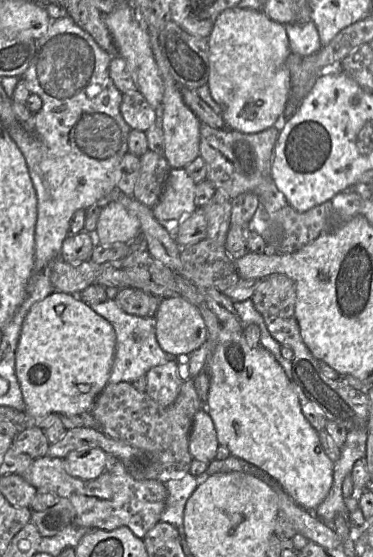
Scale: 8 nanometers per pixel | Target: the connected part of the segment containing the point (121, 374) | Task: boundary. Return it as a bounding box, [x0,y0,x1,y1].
[89,299,190,384]

